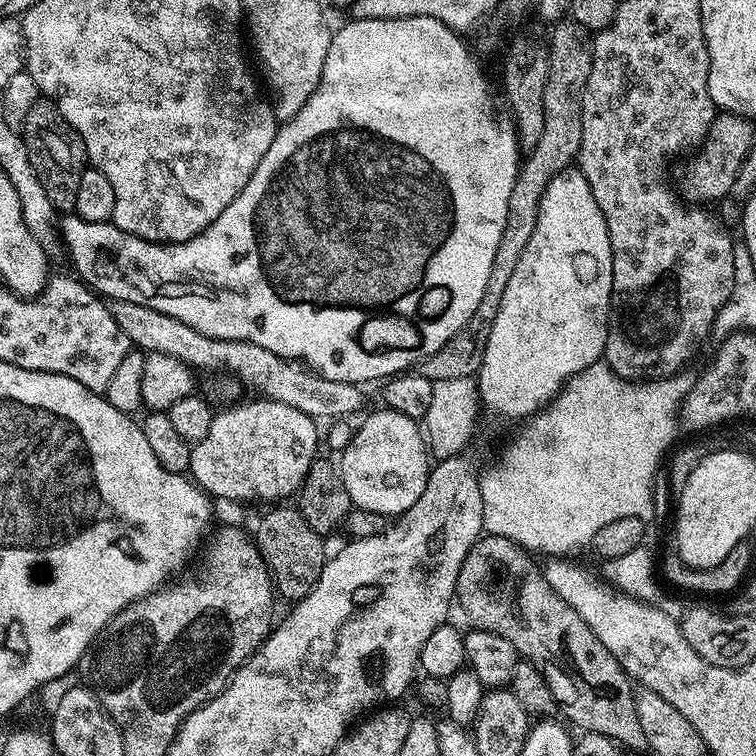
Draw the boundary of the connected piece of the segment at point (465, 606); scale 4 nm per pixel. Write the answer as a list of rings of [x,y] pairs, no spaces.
[[[481,535],[466,554],[462,562],[462,570],[458,570],[454,597],[458,608],[460,604],[472,628],[481,628],[506,638],[506,642],[514,646],[516,655],[521,661],[533,664],[538,669],[542,678],[546,678],[550,686],[550,694],[554,694],[557,705],[562,709],[562,716],[564,712],[563,719],[569,725],[577,724],[581,733],[597,732],[615,740],[617,745],[625,749],[628,747],[636,752],[644,752],[648,744],[646,735],[642,732],[639,716],[635,712],[636,693],[633,681],[614,658],[614,654],[610,654],[610,650],[606,650],[606,646],[598,642],[594,630],[590,630],[590,626],[582,622],[582,618],[570,605],[562,602],[560,595],[552,589],[550,582],[546,582],[543,574],[536,576],[536,600],[520,600],[516,604],[520,584],[528,580],[528,559],[530,559],[529,553],[514,542],[510,542],[510,538]]]

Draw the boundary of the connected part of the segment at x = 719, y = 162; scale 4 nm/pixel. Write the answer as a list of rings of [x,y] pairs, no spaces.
[[[720,112],[716,115],[707,136],[695,149],[696,157],[685,166],[684,173],[680,176],[678,192],[689,205],[709,206],[708,204],[712,203],[715,205],[731,193],[742,162],[754,143],[752,128],[753,121],[747,120],[744,116],[736,116],[733,112]]]

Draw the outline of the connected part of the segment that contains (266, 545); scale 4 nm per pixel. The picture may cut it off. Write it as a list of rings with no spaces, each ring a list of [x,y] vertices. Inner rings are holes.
[[[272,506],[272,508],[260,521],[256,524],[256,532],[254,531],[254,539],[256,548],[262,554],[262,558],[266,562],[268,572],[272,576],[273,585],[281,597],[284,596],[288,602],[301,600],[306,594],[310,594],[310,590],[318,582],[318,578],[324,569],[326,553],[324,553],[325,537],[321,533],[316,532],[310,526],[310,522],[306,522],[306,518],[300,513],[299,507],[280,508],[284,506]]]

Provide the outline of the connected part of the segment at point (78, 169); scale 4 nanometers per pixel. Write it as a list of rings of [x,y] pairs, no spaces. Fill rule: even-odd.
[[[41,98],[34,102],[34,106],[30,106],[30,114],[26,114],[22,137],[34,174],[41,182],[42,189],[46,190],[46,197],[50,198],[56,212],[75,213],[78,202],[78,181],[82,179],[86,157],[84,143],[74,130],[74,126],[70,126],[70,122],[62,118],[62,114],[51,100]]]

